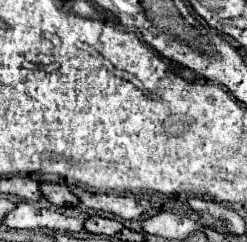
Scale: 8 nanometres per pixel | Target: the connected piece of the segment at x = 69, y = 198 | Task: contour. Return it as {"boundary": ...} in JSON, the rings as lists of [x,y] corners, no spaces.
{"boundary":[[[40,183],[40,191],[44,199],[54,203],[56,207],[78,207],[78,197],[66,187],[66,185],[56,185],[56,183]]]}

